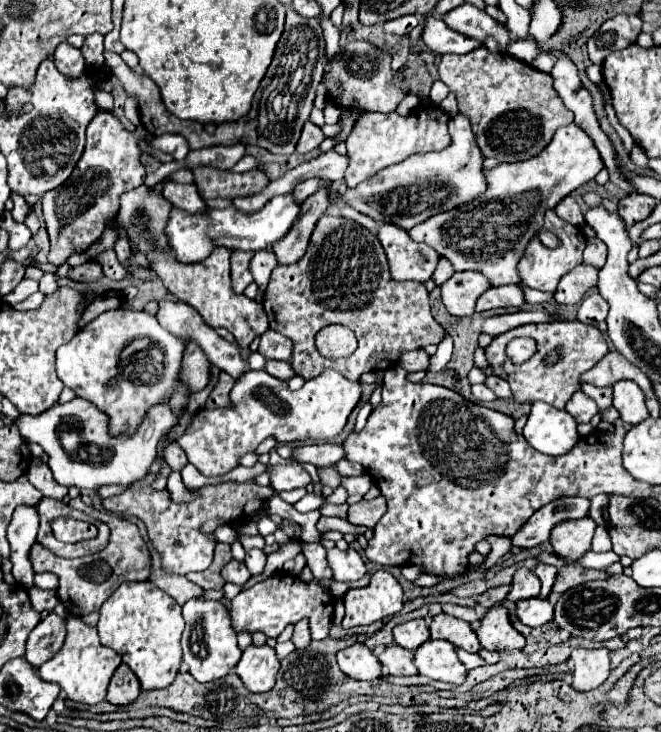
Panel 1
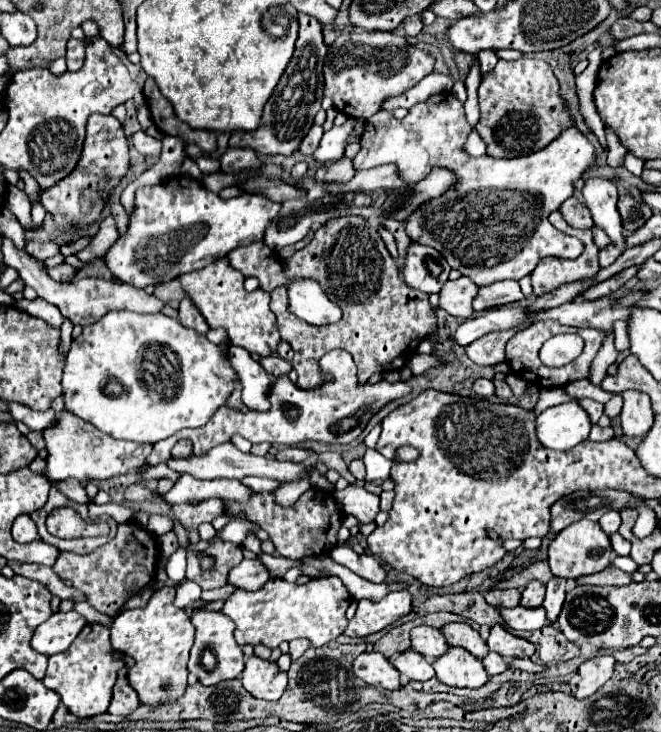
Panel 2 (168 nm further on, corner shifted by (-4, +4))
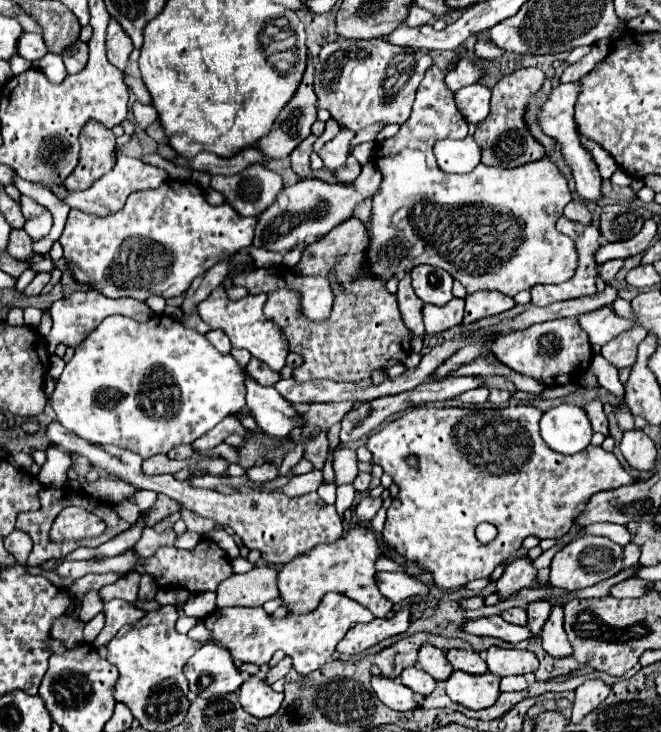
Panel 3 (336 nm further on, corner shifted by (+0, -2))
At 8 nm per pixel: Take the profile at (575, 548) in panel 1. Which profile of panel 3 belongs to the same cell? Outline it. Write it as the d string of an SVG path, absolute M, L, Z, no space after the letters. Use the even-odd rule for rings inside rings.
M580 530L556 556L550 564L550 584L564 590L578 590L592 586L600 580L606 580L622 570L622 546L614 544L608 538L602 536L590 536L584 530Z

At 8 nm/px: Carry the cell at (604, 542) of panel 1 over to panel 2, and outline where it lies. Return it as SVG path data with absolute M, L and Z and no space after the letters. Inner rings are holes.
M618 532L610 536L610 542L612 542L612 548L614 548L614 552L616 552L618 556L628 556L628 554L630 554L630 542L624 540Z

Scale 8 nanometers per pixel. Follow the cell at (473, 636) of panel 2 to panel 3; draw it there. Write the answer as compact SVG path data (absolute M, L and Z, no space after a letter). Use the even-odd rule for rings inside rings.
M452 648L452 650L446 652L446 658L450 660L450 664L452 664L456 670L464 670L464 672L470 672L470 674L484 674L484 672L488 670L484 658L482 658L480 652L476 652L476 650Z

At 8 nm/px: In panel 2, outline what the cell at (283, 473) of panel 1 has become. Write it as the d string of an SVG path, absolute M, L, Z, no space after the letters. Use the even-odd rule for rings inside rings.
M224 442L220 446L214 446L204 456L190 456L190 458L182 458L182 460L170 458L166 464L168 464L168 468L172 468L172 470L176 470L180 474L190 474L190 476L200 478L200 480L214 480L214 478L236 478L236 480L242 480L244 476L266 476L266 478L276 478L276 480L286 484L286 482L294 482L294 480L300 480L300 478L308 478L308 472L304 472L302 464L276 462L274 458L244 454L232 442Z

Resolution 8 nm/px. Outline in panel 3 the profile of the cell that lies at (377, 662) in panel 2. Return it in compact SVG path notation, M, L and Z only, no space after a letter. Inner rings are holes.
M372 676L372 690L376 692L376 696L392 710L412 710L416 708L416 700L414 694L410 692L410 688L406 688L404 684L400 684L398 678L386 678L386 676Z

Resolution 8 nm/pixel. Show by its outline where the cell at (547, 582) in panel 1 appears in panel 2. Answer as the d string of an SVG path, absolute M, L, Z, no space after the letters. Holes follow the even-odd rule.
M552 578L546 586L546 598L542 604L550 624L554 624L558 620L558 614L560 614L562 604L564 604L564 596L566 596L566 580L564 578Z

